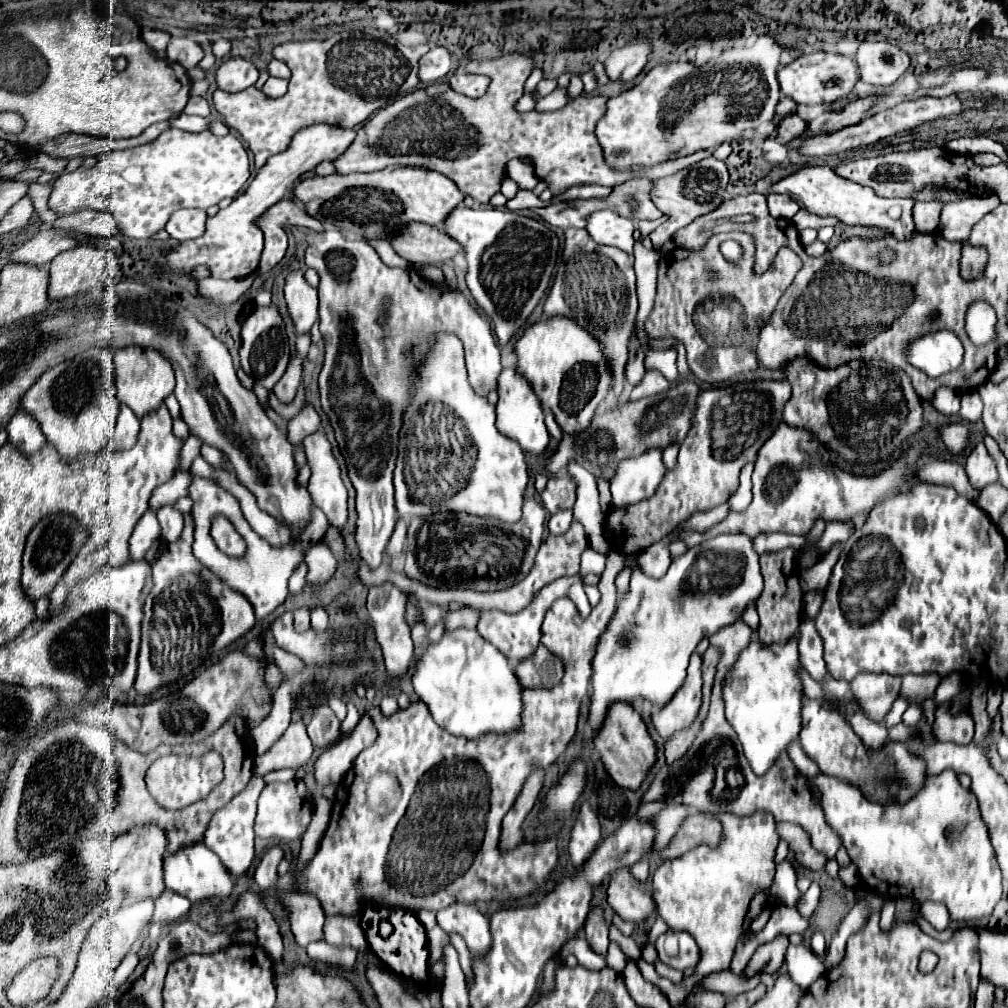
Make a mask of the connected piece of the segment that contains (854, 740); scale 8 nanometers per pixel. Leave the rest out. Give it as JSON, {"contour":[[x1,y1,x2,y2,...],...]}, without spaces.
{"contour":[[804,697,804,707,802,707,800,745,802,745,804,753,818,765,818,769,822,773,838,777,848,783,854,783,868,797,874,797,874,801,878,801,878,797,888,797,878,803,886,803,886,801,906,803,910,797,916,795,916,791,924,783,924,767,926,765,924,765,924,761,912,757,906,751,904,743,888,741,888,745,882,751,868,755,860,737,852,731,852,727,848,727,848,721,840,713,832,713,828,709,822,711,822,703,810,701,808,697]]}

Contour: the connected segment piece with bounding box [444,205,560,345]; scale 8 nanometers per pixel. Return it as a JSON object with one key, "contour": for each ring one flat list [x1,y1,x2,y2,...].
{"contour":[[462,205,444,219,444,231,460,243,468,261,468,289,476,303,492,319,498,343,506,345,526,323,528,315,548,289,560,249,558,237,544,221,530,219,514,211,468,209]]}

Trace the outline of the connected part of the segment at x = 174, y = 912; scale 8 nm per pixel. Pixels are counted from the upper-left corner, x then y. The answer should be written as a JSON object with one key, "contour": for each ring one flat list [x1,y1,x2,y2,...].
{"contour":[[166,889,158,899,156,899,156,909,154,909,154,919,168,923,170,919,178,919,180,915,188,913,190,903,182,895,176,895,174,891]]}

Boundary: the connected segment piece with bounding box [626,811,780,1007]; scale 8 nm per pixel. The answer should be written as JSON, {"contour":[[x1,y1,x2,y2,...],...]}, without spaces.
{"contour":[[756,811,746,817,736,817,736,815,726,813,726,815,718,815,718,819,722,823,722,837,720,837,718,847,708,847,708,845,694,847,694,851,688,851,676,859,664,861,654,871,654,877,652,877,652,889,654,889,652,897,656,901,660,917,668,923,670,929,688,931,696,939,696,943,702,951,702,957,700,957,700,963,696,965,694,975,688,977,682,983,682,987,670,985,670,981,660,981,660,975,656,972,653,963,648,963,644,959,632,961,626,957,628,962,636,963,644,979,662,989,662,993,666,995,666,999,670,1001,672,1007,680,1007,680,1001,684,1001,682,997,692,989,692,985,700,977,714,973,714,971,724,971,726,965,730,965,736,943,742,935,742,927,748,927,770,903,770,887,772,887,772,879,774,879,774,871,776,871,774,855,776,855,776,847,780,841,780,837,776,833,774,817,770,813]]}

